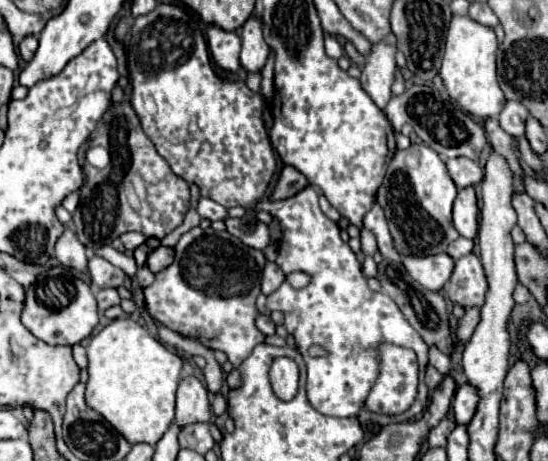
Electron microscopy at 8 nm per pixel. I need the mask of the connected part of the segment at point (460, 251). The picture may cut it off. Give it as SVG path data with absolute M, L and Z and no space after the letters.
M457 237L449 247L447 247L447 253L453 257L453 259L459 259L459 257L465 257L473 251L473 241L471 239L465 239L465 237Z

